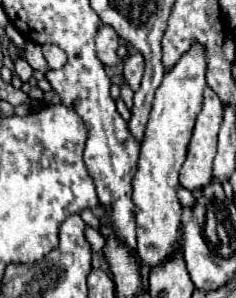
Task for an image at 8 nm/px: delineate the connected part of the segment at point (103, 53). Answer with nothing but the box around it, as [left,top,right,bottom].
[95,24,119,66]

